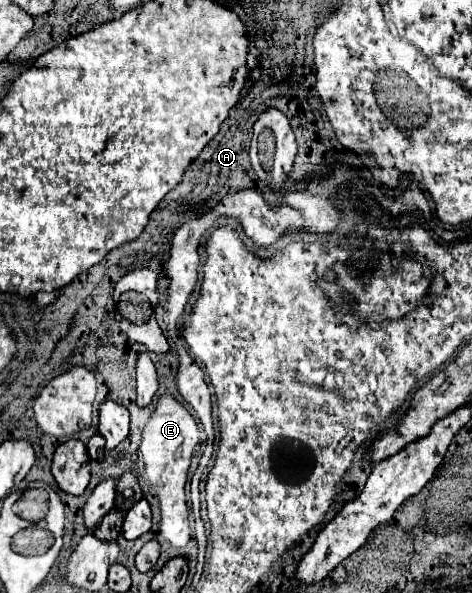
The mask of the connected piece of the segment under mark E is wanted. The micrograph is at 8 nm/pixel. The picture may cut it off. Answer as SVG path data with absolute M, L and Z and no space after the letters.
M169 393L161 395L151 419L143 429L141 441L141 455L145 461L145 473L151 481L153 491L159 497L161 505L161 535L177 549L183 549L191 535L189 535L189 509L185 499L185 483L187 483L187 469L191 463L191 455L195 445L199 443L199 431L193 415Z

